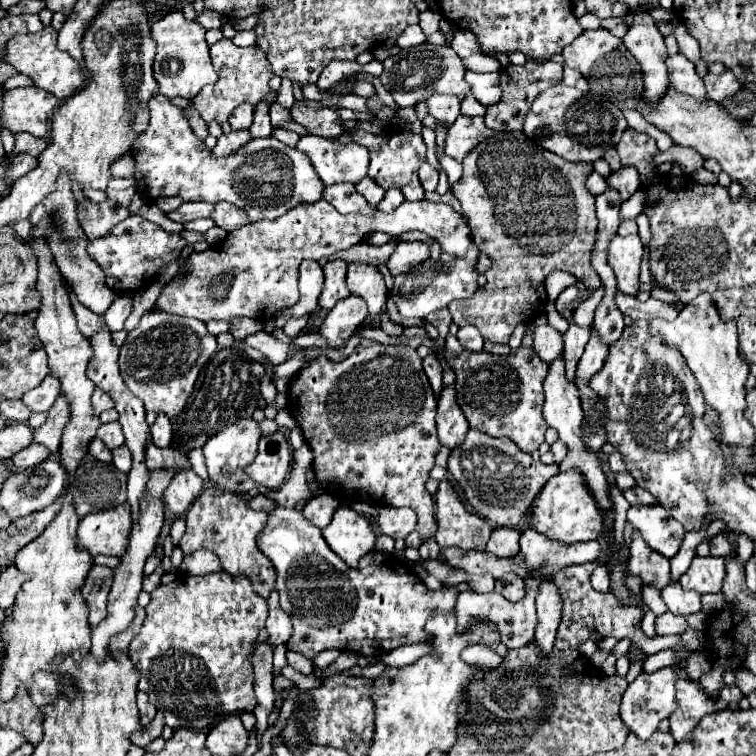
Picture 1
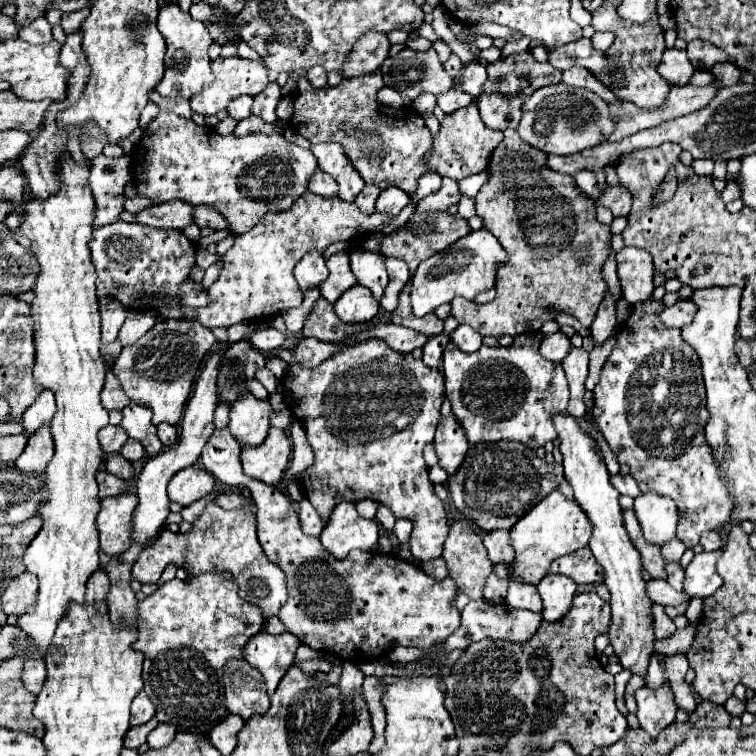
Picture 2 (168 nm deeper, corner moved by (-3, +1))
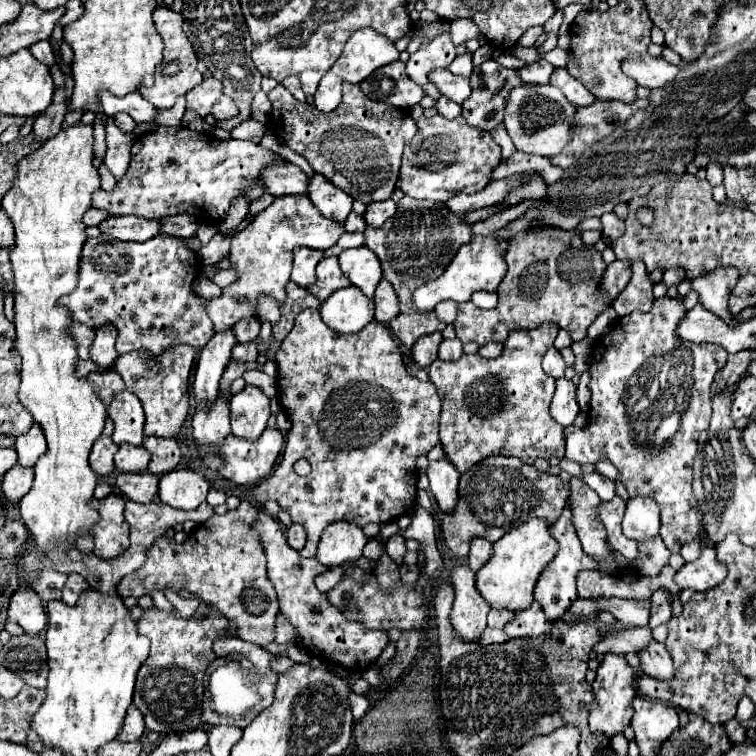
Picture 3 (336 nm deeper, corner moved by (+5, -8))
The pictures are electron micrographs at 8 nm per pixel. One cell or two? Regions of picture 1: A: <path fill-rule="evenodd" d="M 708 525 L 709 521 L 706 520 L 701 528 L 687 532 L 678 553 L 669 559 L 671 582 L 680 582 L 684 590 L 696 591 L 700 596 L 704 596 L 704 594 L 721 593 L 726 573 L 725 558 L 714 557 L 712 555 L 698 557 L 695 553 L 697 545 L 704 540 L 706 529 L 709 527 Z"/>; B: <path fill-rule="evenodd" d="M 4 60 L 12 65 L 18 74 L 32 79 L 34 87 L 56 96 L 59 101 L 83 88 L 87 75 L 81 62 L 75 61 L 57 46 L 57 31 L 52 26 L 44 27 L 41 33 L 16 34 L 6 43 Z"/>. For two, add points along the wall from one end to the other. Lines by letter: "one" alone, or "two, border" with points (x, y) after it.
A: two, border (696, 556), (690, 561), (688, 568), (679, 577), (679, 581)
B: one

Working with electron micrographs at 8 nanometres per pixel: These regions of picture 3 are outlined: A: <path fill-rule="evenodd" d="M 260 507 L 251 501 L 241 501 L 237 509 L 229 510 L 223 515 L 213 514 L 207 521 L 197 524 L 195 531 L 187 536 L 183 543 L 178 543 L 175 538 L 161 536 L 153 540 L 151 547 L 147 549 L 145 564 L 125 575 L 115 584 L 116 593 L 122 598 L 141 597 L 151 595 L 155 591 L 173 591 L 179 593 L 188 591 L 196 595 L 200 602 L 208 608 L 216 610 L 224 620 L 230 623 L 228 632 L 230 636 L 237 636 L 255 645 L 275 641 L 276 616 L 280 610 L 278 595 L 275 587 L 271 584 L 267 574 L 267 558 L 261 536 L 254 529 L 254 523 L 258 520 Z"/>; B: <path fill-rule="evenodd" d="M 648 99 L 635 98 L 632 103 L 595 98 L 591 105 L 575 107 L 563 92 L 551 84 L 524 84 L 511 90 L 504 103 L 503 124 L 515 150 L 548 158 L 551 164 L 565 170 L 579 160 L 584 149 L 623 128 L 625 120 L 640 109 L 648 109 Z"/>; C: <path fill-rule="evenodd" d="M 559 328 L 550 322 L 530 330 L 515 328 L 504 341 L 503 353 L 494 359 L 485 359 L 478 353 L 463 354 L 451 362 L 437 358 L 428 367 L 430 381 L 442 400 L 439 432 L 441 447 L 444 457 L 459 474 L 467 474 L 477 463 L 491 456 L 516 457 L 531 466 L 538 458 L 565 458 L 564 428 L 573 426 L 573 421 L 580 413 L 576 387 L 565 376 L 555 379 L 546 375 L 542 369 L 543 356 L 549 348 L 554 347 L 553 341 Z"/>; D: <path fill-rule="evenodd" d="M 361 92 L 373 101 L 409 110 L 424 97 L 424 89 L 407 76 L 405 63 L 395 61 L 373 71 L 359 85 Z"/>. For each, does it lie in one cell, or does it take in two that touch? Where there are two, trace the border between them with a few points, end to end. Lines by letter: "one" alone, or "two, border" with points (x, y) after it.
A: one
B: two, border (578, 108), (569, 124), (571, 140), (548, 158)
C: two, border (556, 379), (555, 390), (549, 403), (549, 414), (563, 428)
D: one

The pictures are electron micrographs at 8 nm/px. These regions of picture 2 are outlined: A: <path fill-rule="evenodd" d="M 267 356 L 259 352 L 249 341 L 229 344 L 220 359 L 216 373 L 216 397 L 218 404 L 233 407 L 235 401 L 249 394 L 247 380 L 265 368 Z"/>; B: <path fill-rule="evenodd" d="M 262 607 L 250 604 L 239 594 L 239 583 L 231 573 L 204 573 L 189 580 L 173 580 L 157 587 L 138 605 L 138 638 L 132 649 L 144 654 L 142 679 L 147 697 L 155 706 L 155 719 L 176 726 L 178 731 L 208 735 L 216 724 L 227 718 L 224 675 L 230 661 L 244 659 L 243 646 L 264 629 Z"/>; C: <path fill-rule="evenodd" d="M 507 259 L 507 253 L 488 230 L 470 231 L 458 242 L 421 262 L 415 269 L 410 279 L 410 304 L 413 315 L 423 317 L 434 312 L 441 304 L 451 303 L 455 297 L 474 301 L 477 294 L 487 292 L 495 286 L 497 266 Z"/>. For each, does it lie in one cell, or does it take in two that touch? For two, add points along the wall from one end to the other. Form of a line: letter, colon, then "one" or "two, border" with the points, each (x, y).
A: one
B: one
C: one

